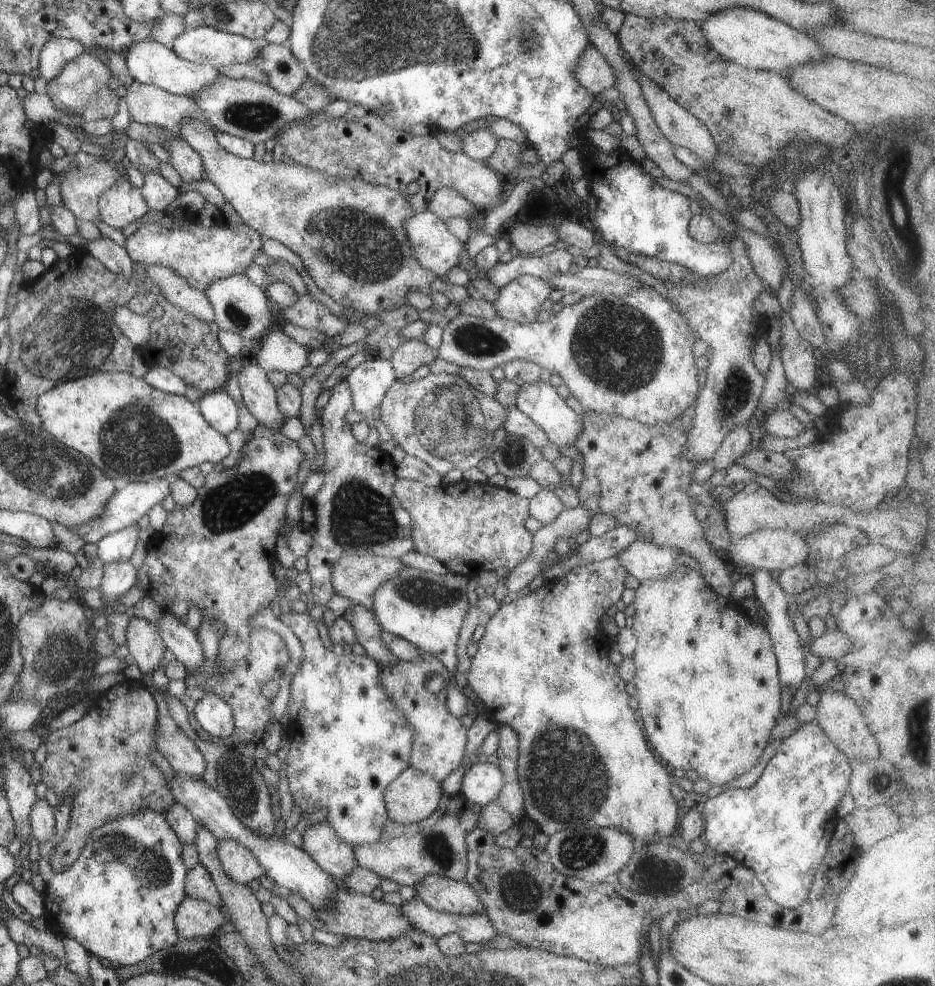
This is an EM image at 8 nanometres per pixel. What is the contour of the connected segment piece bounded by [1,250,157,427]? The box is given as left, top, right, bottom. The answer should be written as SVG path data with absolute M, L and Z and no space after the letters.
M75 252L67 259L55 261L45 272L35 279L22 283L16 293L16 303L7 317L7 337L10 342L4 375L1 378L2 392L7 404L23 423L39 427L41 420L37 414L37 401L43 392L59 386L63 382L77 379L95 372L128 372L131 366L132 344L122 335L113 322L113 310L127 302L138 293L157 291L153 282L145 276L143 265L133 264L131 278L117 276L103 267L88 252Z

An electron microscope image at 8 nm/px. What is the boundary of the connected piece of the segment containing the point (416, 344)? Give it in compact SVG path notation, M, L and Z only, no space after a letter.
M421 339L402 340L402 343L392 351L389 362L395 372L395 378L411 375L421 365L429 365L438 358L434 350L423 344Z

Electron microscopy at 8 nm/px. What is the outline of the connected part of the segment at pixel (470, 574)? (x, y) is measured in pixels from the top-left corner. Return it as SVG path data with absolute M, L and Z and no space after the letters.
M396 479L392 490L401 508L410 515L409 535L413 538L413 551L434 558L452 574L469 580L499 567L511 571L529 556L532 534L524 526L529 518L529 500L516 496L508 489L469 481L442 484L435 488L420 482Z

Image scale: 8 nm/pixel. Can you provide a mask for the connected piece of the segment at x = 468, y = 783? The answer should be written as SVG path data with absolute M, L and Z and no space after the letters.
M485 762L465 767L459 795L478 806L486 806L496 800L503 790L503 772L499 766Z

